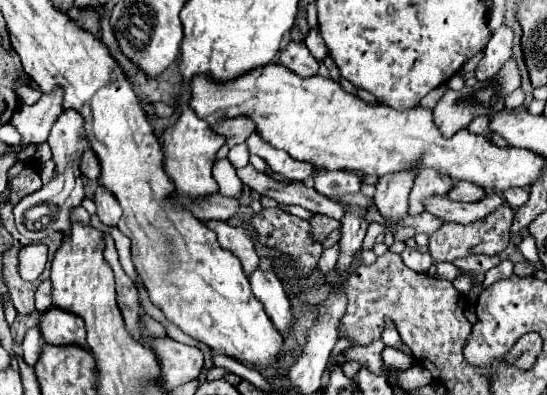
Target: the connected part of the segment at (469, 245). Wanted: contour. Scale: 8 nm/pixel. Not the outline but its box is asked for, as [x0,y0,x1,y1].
[429,206,515,262]

